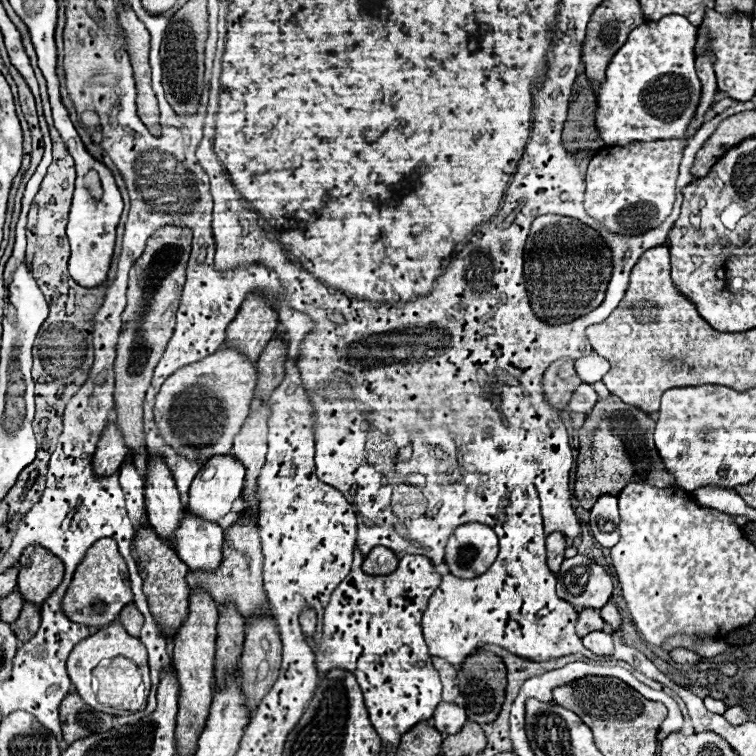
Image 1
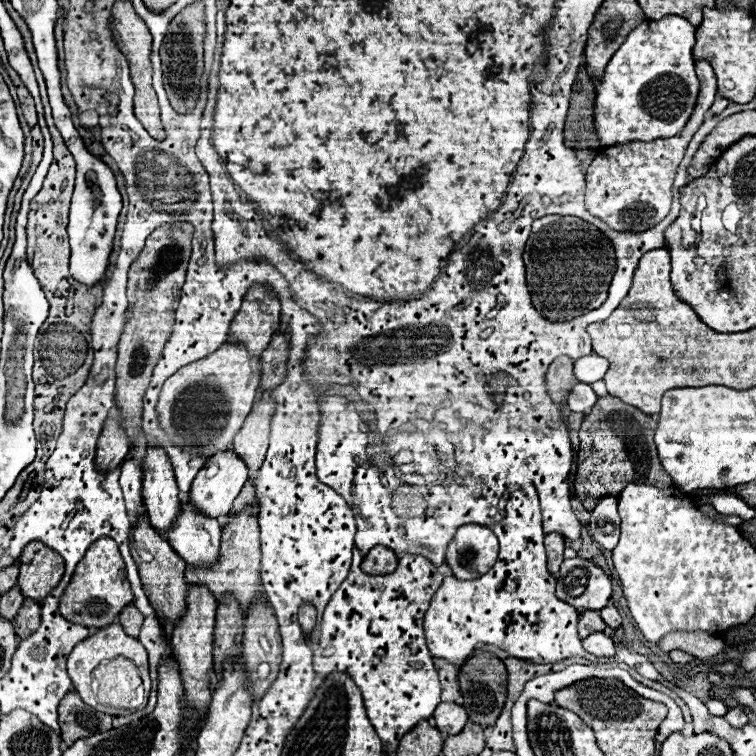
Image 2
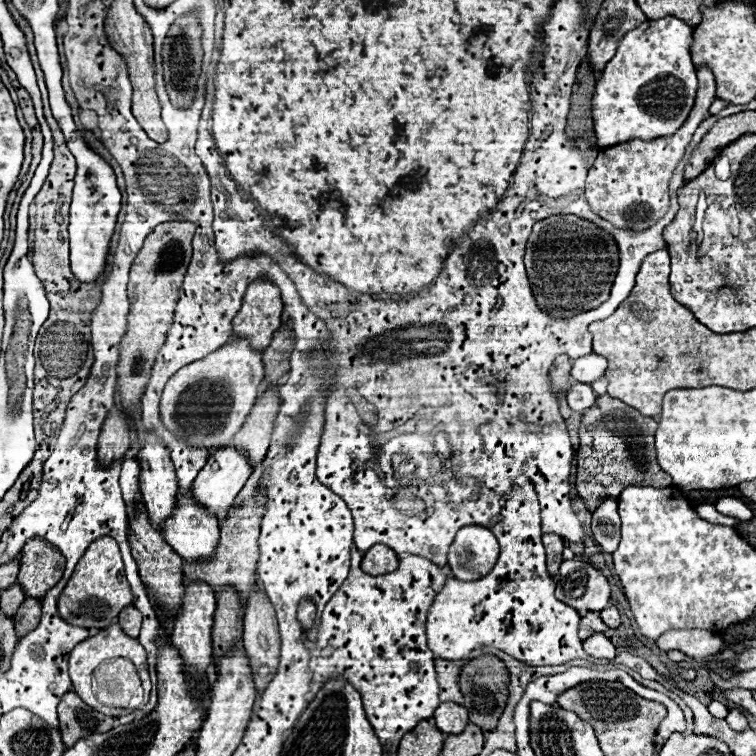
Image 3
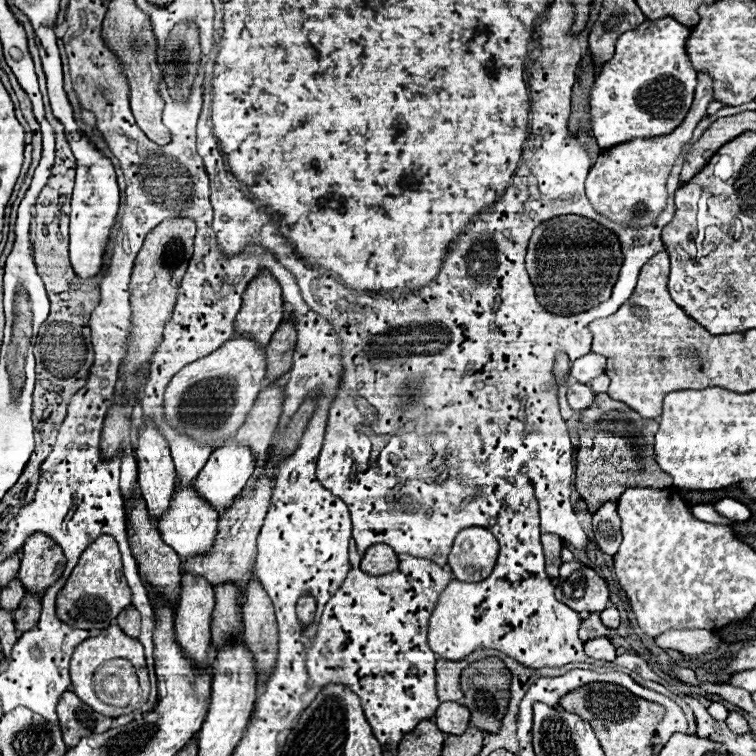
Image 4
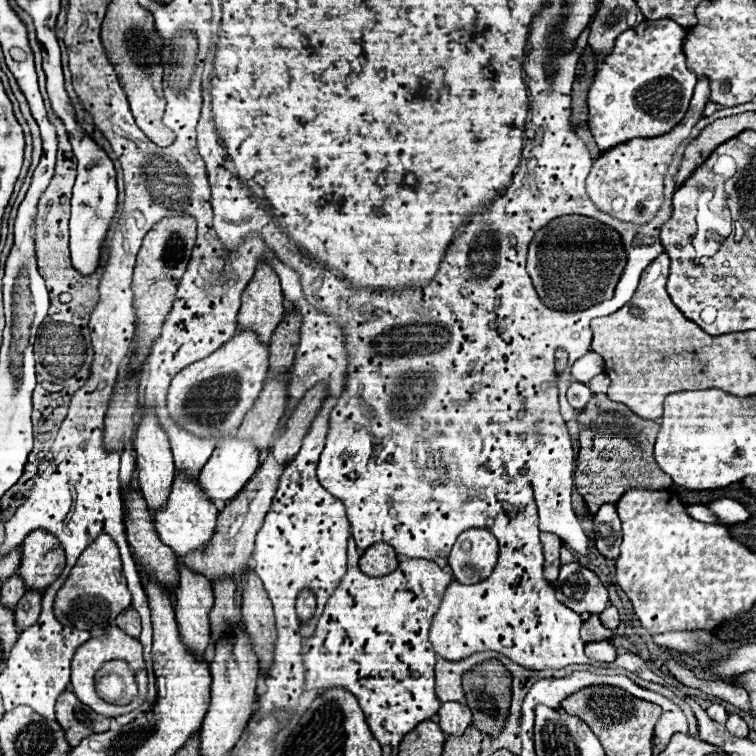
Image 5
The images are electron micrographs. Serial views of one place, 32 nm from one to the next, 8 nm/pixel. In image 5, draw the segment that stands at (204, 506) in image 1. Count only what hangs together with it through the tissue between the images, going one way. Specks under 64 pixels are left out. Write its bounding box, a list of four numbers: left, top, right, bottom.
[198,438,258,508]

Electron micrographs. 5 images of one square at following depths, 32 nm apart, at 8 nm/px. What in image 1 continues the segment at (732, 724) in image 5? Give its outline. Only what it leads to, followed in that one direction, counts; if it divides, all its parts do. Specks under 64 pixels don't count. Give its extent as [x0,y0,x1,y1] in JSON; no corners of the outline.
[724,706,748,724]

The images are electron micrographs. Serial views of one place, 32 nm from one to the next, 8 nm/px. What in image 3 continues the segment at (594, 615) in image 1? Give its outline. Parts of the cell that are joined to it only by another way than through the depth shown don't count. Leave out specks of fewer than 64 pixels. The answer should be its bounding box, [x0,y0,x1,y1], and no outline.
[579,612,608,641]

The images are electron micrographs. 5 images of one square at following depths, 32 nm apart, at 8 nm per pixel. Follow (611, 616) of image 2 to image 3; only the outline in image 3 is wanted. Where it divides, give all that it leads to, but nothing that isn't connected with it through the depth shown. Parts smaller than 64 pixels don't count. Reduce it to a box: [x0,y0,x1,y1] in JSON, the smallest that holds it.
[600,606,620,628]

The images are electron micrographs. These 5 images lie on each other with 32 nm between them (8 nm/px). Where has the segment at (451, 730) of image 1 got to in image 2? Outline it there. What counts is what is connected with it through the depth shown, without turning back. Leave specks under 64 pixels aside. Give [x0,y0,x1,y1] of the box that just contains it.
[434,702,468,734]

